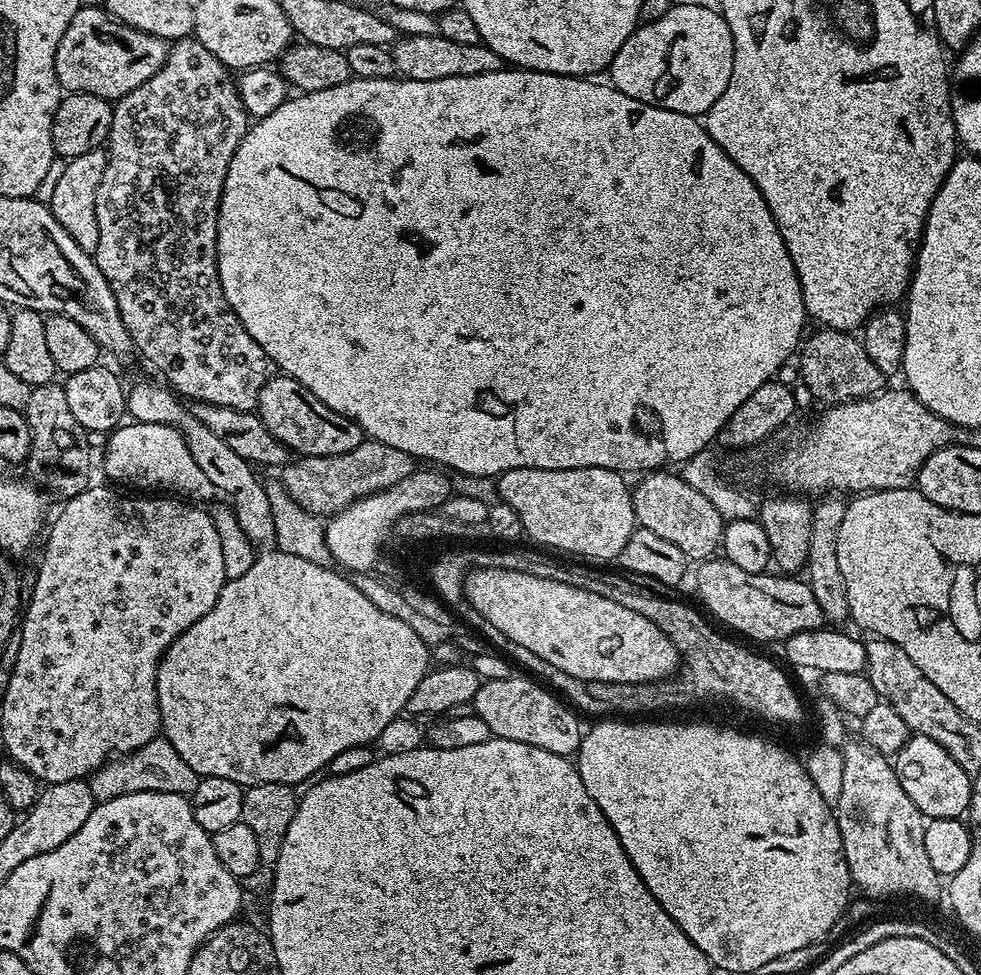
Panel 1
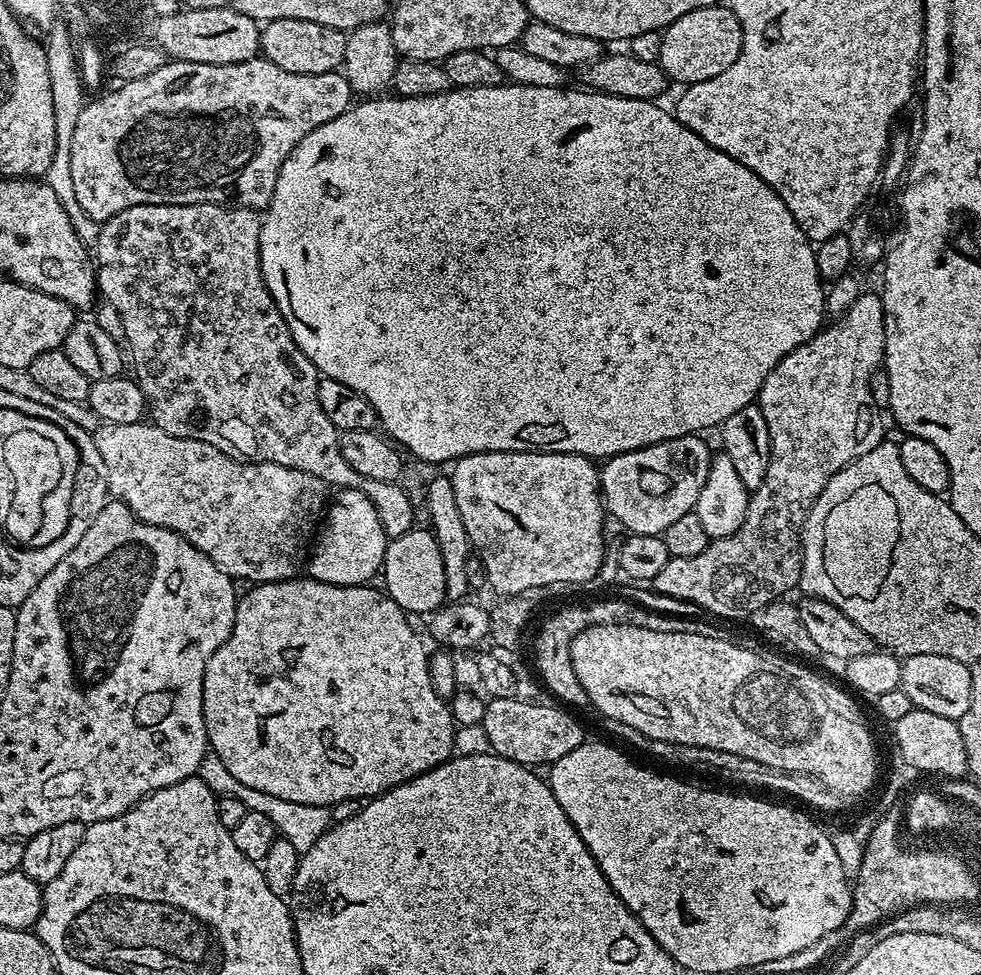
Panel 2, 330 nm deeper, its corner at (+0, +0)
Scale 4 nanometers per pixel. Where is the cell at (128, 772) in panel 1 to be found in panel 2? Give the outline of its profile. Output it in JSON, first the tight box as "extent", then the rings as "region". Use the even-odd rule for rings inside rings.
{"extent":[198,751,334,853],"region":[[[212,751],[202,758],[198,775],[202,782],[206,782],[206,786],[210,786],[210,790],[217,798],[222,796],[238,798],[238,802],[245,804],[249,812],[266,814],[266,818],[274,822],[277,833],[288,840],[290,846],[294,846],[294,850],[298,853],[310,850],[310,846],[314,846],[314,842],[318,842],[318,838],[322,838],[322,834],[326,834],[326,830],[334,823],[331,807],[323,803],[317,802],[314,806],[306,806],[302,802],[286,802],[286,798],[274,798],[274,794],[262,794],[262,790],[242,786],[242,782],[238,782],[238,778],[234,778],[234,774],[230,774],[230,770],[222,766],[222,758],[218,758],[218,754]]]}

